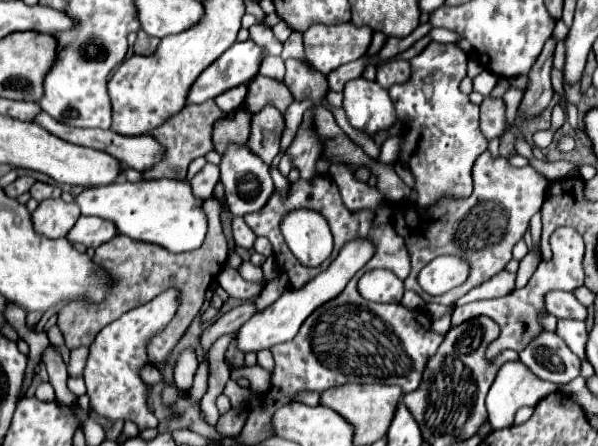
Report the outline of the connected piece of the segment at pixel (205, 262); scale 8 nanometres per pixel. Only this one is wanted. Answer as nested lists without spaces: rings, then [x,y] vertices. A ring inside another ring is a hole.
[[[211,197],[204,201],[203,209],[208,221],[207,237],[205,237],[205,243],[195,251],[189,251],[183,255],[171,255],[169,251],[163,251],[163,247],[155,247],[153,243],[135,243],[133,239],[127,239],[127,235],[117,235],[115,239],[111,239],[95,249],[93,263],[103,267],[111,275],[115,287],[111,287],[111,291],[105,295],[105,299],[101,303],[87,303],[79,297],[59,311],[57,325],[63,333],[65,345],[69,349],[75,349],[81,345],[91,345],[95,341],[95,335],[105,325],[119,319],[119,315],[123,315],[143,303],[149,303],[151,299],[155,299],[157,295],[161,295],[163,291],[173,287],[179,291],[179,301],[181,301],[179,309],[177,309],[175,317],[171,319],[171,323],[163,331],[159,331],[147,345],[147,357],[151,359],[149,361],[151,365],[159,365],[167,357],[167,353],[173,349],[173,345],[185,333],[189,323],[199,315],[201,305],[205,301],[207,287],[211,285],[211,281],[215,279],[215,275],[223,269],[223,265],[227,261],[227,241],[225,241],[221,221],[219,221],[219,213],[221,213],[219,202]]]

